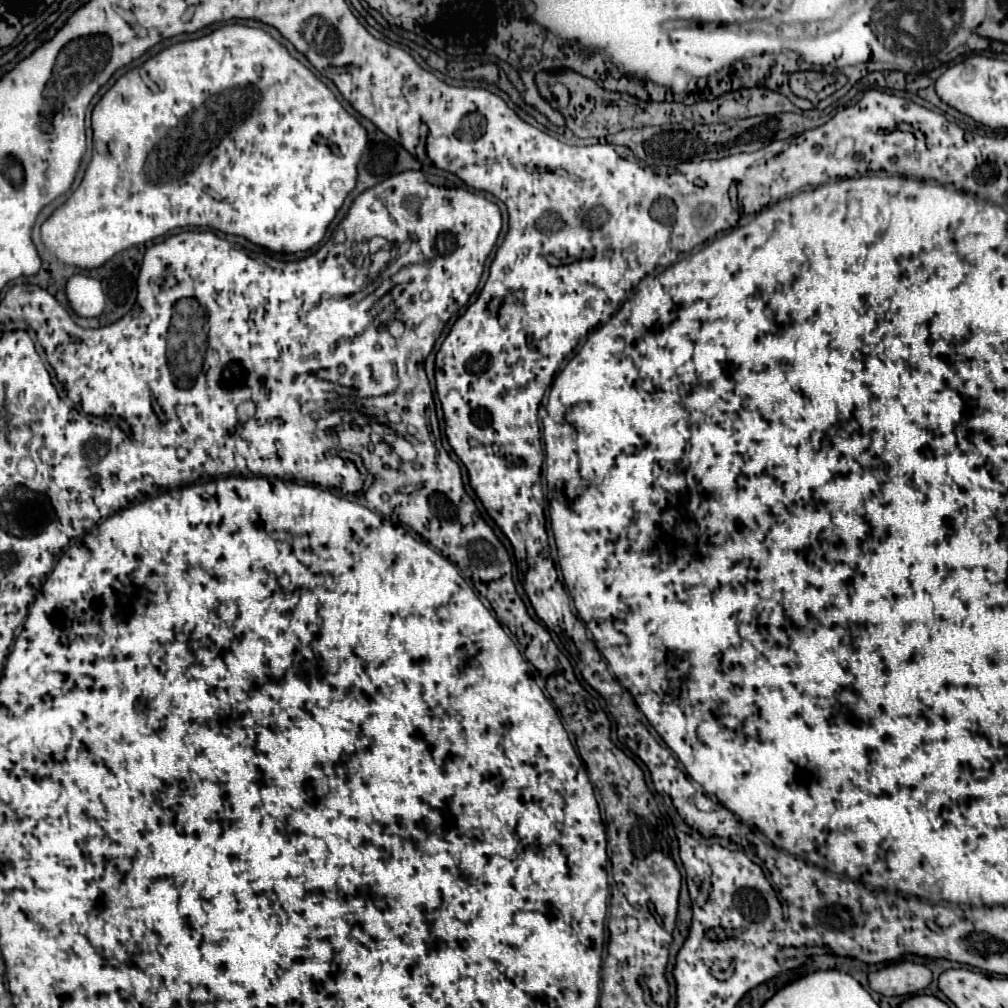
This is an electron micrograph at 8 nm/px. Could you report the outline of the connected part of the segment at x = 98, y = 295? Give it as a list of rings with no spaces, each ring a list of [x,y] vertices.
[[[72,276],[66,288],[72,310],[82,318],[96,318],[104,310],[104,292],[96,278]]]

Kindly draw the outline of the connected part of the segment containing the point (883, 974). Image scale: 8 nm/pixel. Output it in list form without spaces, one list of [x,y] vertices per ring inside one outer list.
[[[898,962],[872,972],[868,980],[870,988],[884,996],[906,996],[904,992],[924,990],[932,982],[932,970],[914,962]]]

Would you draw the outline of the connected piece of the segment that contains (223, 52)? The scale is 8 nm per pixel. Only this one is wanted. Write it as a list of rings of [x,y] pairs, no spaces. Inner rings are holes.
[[[226,24],[202,38],[172,44],[162,52],[158,52],[156,56],[152,56],[150,60],[146,60],[142,68],[128,70],[94,106],[92,130],[94,130],[96,148],[80,186],[40,226],[42,244],[62,264],[78,266],[84,270],[100,268],[106,260],[110,260],[120,250],[126,250],[130,246],[136,246],[148,240],[159,239],[174,228],[186,228],[186,226],[242,236],[256,246],[280,254],[312,250],[324,240],[330,222],[342,208],[346,196],[354,190],[356,176],[358,176],[356,166],[360,162],[360,156],[366,152],[366,144],[368,144],[366,128],[352,114],[344,110],[344,106],[338,102],[332,90],[320,78],[316,78],[312,70],[308,70],[302,62],[298,62],[286,50],[286,46],[274,40],[266,30],[244,26],[244,24]]]

